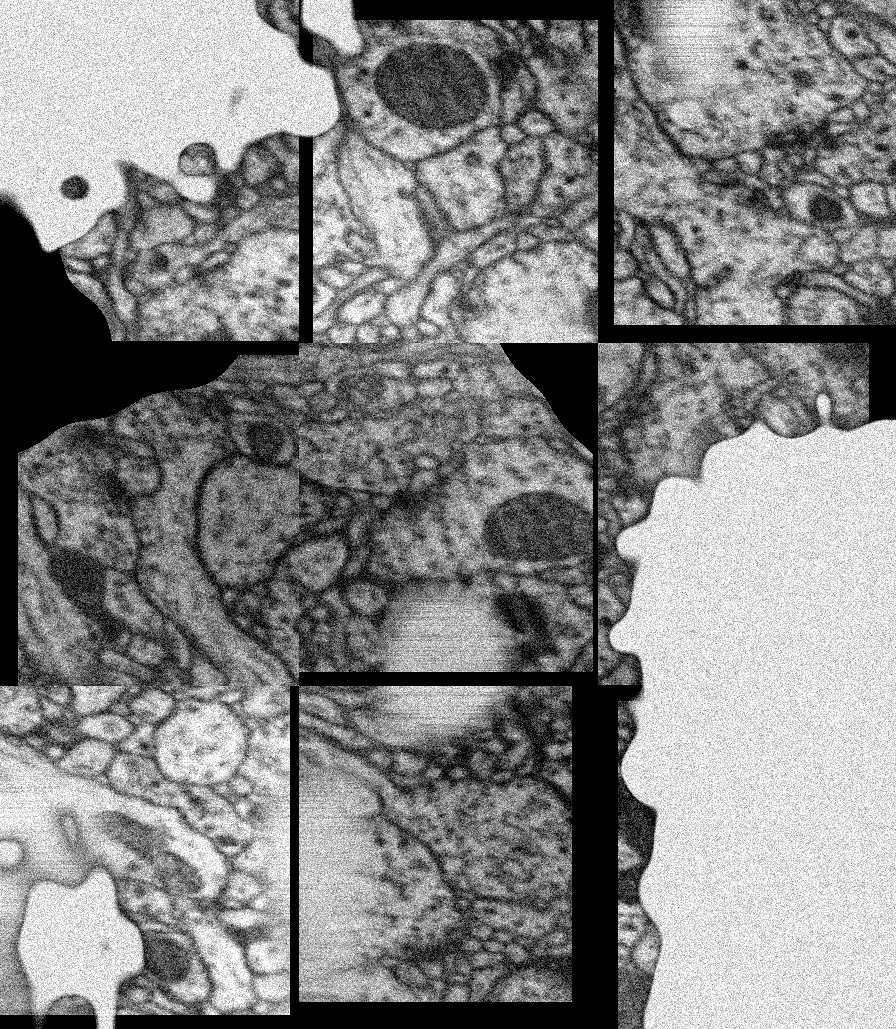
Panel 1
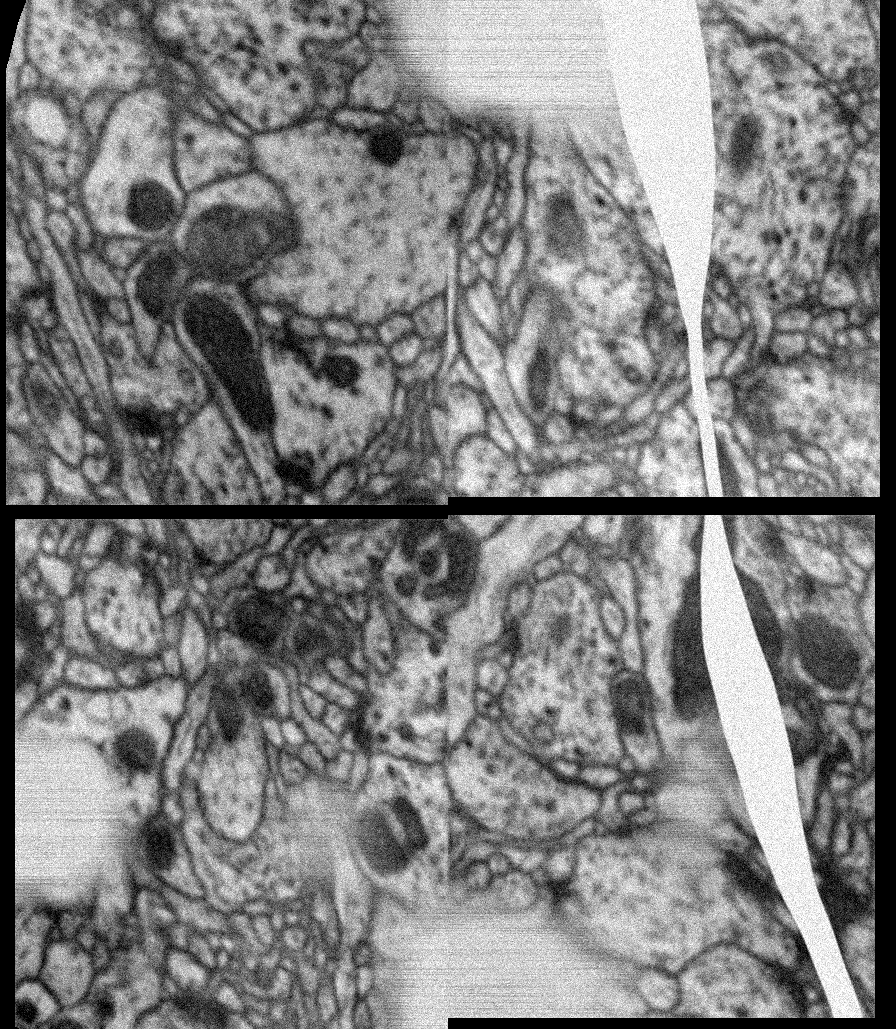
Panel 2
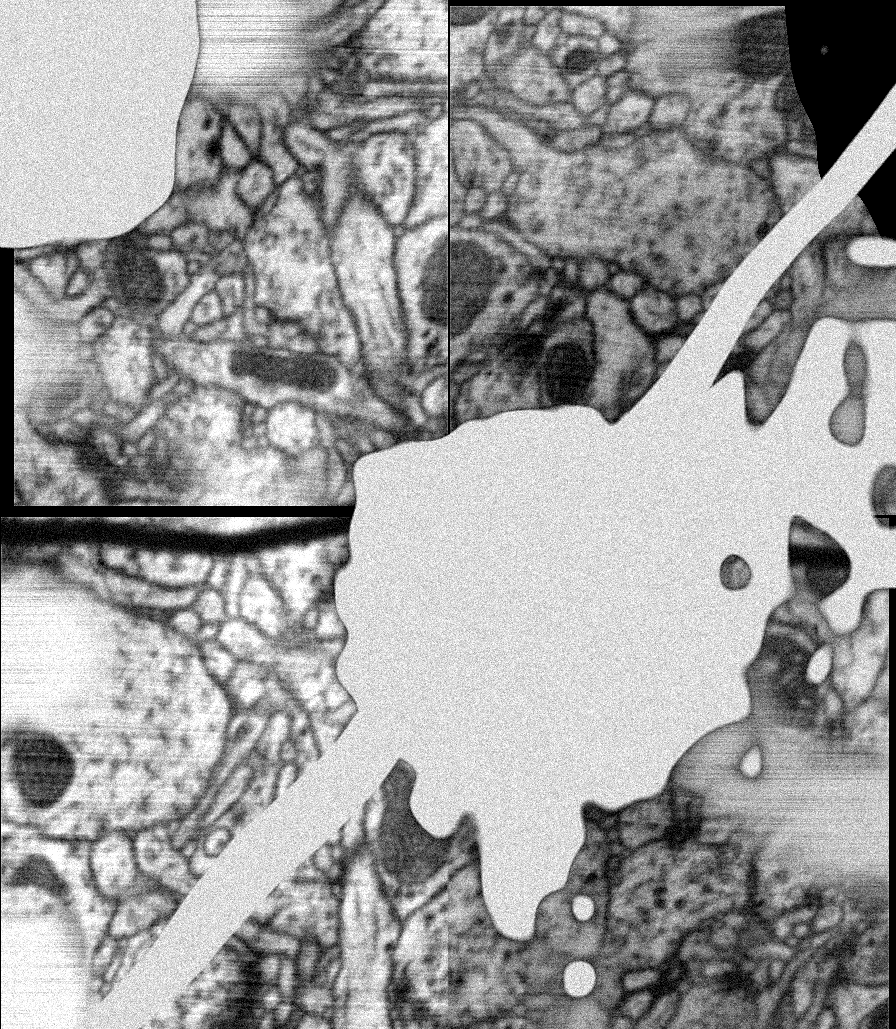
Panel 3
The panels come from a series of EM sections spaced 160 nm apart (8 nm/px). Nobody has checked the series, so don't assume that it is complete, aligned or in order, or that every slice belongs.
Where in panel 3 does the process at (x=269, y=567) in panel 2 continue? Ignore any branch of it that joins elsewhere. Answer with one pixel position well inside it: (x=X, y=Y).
(x=124, y=355)

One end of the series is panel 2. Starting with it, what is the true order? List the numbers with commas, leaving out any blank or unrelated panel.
2, 3, 1

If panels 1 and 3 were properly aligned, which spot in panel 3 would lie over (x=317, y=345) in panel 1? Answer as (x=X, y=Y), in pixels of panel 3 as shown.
(x=858, y=962)

